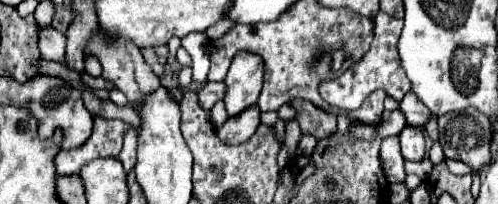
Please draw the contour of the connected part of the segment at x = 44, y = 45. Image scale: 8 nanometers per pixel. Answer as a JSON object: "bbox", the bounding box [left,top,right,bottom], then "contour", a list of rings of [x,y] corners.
{"bbox":[39,26,65,62],"contour":[[[47,26],[39,34],[39,52],[47,60],[63,62],[65,54],[65,36],[59,30],[53,30],[53,26]]]}

